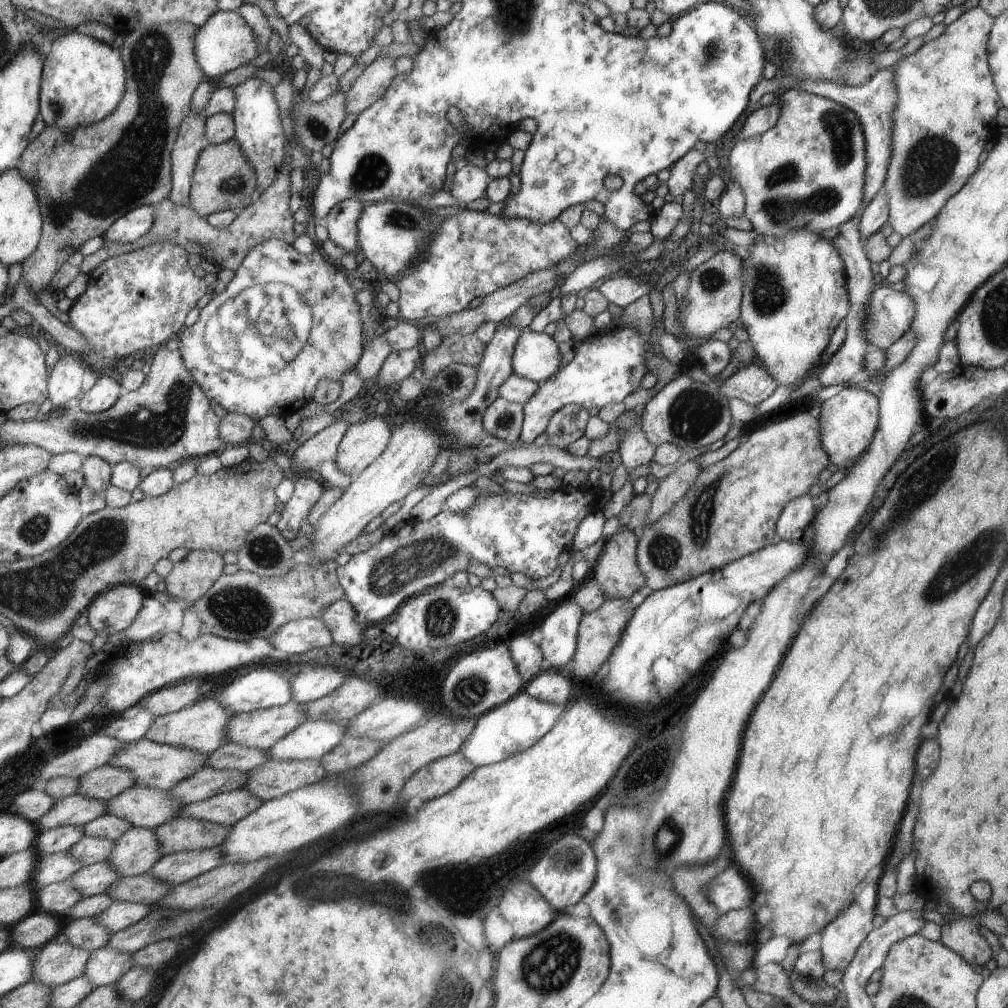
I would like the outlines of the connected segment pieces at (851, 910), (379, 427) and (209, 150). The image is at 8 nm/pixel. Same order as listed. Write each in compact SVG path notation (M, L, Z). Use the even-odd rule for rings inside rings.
M854 900L821 930L820 950L826 971L845 970L865 936L874 928L872 919L876 914L876 908L864 912Z
M377 415L365 422L353 423L339 442L337 467L355 478L366 470L387 448L391 440L389 415Z
M235 138L225 143L210 144L200 153L192 173L191 208L203 217L221 210L238 212L252 204L258 186L255 168Z

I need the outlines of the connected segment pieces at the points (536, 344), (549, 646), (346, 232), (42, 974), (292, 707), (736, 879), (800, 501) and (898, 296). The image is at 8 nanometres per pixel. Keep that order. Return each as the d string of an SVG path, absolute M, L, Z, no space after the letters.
M522 330L512 355L514 374L541 383L563 368L562 361L558 343L549 334Z
M573 601L562 602L550 612L539 627L543 639L540 650L543 654L542 669L560 670L570 662L577 645L578 627L583 610Z
M356 199L340 201L327 214L324 224L329 232L329 238L339 247L348 252L356 253L359 248L357 222L364 210L365 203Z
M61 939L47 942L33 962L31 980L46 987L57 987L84 974L91 952L70 946Z
M291 700L280 706L235 714L227 724L225 740L266 751L307 720L303 706Z
M736 864L718 873L705 889L705 893L721 914L731 910L750 908L754 900L752 886Z
M810 495L790 500L779 517L778 531L782 541L793 540L796 530L807 532L818 509L818 504L813 502Z
M882 283L872 291L863 326L872 349L887 349L907 330L915 317L914 299L906 291L896 291Z

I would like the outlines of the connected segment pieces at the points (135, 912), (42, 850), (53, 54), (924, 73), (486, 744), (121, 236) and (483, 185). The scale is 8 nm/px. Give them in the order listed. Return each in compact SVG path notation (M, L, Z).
M114 901L106 910L94 918L112 933L124 930L128 926L142 920L152 908L138 903L123 903Z
M72 825L38 831L34 848L39 856L66 852L84 836L83 827Z
M76 30L58 38L45 58L39 115L46 125L59 129L78 129L94 125L115 112L126 92L123 58L108 43Z
M974 7L973 9L964 12L957 20L947 26L944 33L935 39L925 42L923 46L910 56L904 56L895 64L895 81L897 86L897 103L893 116L893 145L891 159L887 168L886 180L882 191L887 194L889 202L889 219L890 226L894 233L898 233L902 238L912 234L918 230L923 224L926 224L932 218L935 218L947 204L950 198L970 180L970 177L978 170L980 166L980 154L984 150L984 145L988 140L995 140L1001 134L1001 128L997 123L997 114L1002 108L1000 97L994 84L992 71L989 67L987 42L989 32L992 25L995 23L995 18L990 16L982 7Z
M524 692L515 694L510 701L489 710L478 718L475 729L472 729L459 752L477 767L506 760L524 752L550 732L567 706L568 704L557 705L544 702Z
M156 206L136 207L115 221L115 224L102 237L106 241L124 244L138 241L143 234L150 232L156 215Z
M464 163L453 176L450 194L454 200L460 200L460 202L468 203L476 200L485 196L490 179L488 173L482 168Z

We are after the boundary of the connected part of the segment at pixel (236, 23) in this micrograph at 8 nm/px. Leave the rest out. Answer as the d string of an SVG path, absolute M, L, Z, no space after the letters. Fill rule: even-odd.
M238 10L236 11L220 11L212 16L204 26L198 27L199 32L196 33L196 56L199 61L199 66L204 70L206 78L218 82L220 77L224 77L239 66L250 65L252 60L258 56L258 41L255 31L252 26L248 24L246 19Z

